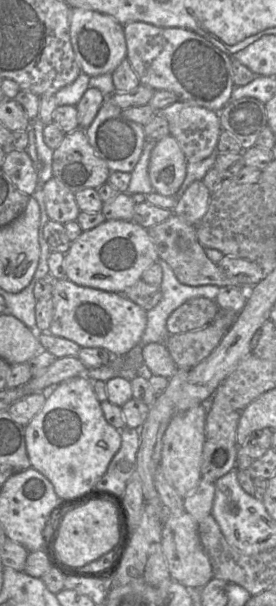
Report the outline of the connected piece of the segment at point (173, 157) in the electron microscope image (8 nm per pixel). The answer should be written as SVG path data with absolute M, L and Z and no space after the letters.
M167 135L156 141L148 165L153 192L176 197L186 173L187 160L177 140Z

